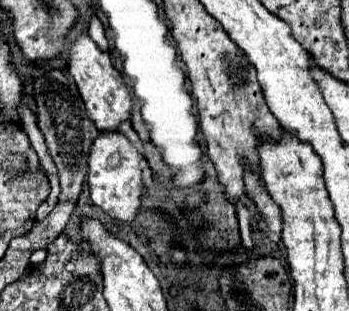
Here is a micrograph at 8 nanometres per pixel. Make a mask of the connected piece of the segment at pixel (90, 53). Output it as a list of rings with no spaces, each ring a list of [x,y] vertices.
[[[80,34],[68,54],[68,74],[74,78],[80,96],[84,100],[84,106],[88,110],[88,116],[94,120],[98,130],[118,130],[120,122],[130,118],[130,94],[126,90],[126,84],[120,76],[120,72],[112,66],[110,54],[102,50],[88,34]]]

